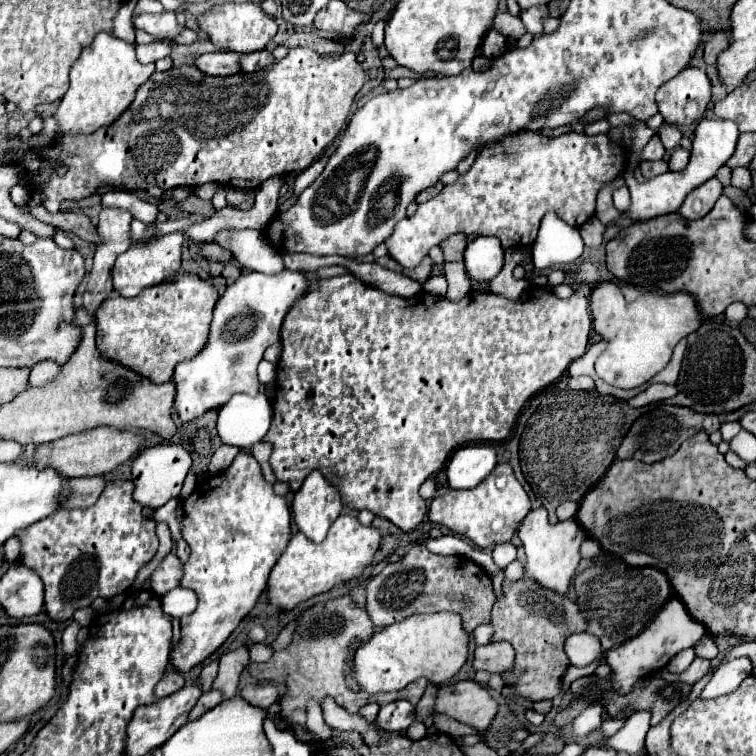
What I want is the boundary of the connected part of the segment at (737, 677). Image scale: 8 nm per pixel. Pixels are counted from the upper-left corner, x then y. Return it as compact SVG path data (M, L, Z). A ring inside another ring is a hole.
M735 658L723 662L715 668L709 684L701 692L701 698L717 698L729 694L741 686L741 682L751 676L751 660L749 658Z

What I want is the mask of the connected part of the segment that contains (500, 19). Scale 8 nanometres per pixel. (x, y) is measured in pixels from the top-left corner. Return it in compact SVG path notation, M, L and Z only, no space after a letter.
M497 12L493 28L497 28L503 36L515 38L515 40L519 40L527 32L523 22L521 22L521 18L519 16L511 16L509 12Z

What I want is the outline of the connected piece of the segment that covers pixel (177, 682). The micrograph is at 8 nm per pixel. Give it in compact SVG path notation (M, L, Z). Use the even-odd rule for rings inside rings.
M169 670L169 672L163 676L163 680L155 686L155 696L157 696L157 700L159 700L159 698L165 698L165 696L169 696L169 694L181 690L183 686L185 686L183 676L181 676L179 672Z

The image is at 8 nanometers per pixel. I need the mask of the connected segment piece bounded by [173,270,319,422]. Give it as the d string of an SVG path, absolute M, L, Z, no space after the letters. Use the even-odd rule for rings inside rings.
M283 270L281 274L261 274L251 272L243 274L237 282L227 286L225 294L219 298L213 310L213 322L209 328L209 338L205 348L191 360L183 360L177 364L173 374L175 384L175 410L183 422L193 422L199 416L203 416L209 410L219 410L229 398L237 392L245 392L249 396L255 396L261 390L261 384L257 380L257 364L263 360L263 352L279 340L279 328L285 318L285 312L305 294L319 278L313 272L293 272Z

